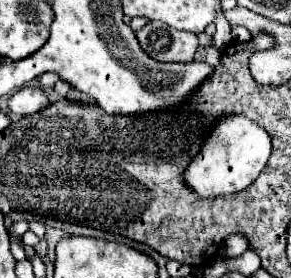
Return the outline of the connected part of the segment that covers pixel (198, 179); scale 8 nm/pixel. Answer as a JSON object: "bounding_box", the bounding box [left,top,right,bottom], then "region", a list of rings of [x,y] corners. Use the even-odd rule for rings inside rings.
{"bounding_box":[183,114,271,198],"region":[[[229,114],[227,118],[219,118],[209,130],[199,156],[195,156],[187,166],[187,172],[183,172],[183,182],[189,190],[195,190],[199,198],[225,198],[229,194],[247,190],[263,172],[269,156],[271,136],[267,134],[267,130],[261,130],[257,122],[243,118],[243,114]]]}

